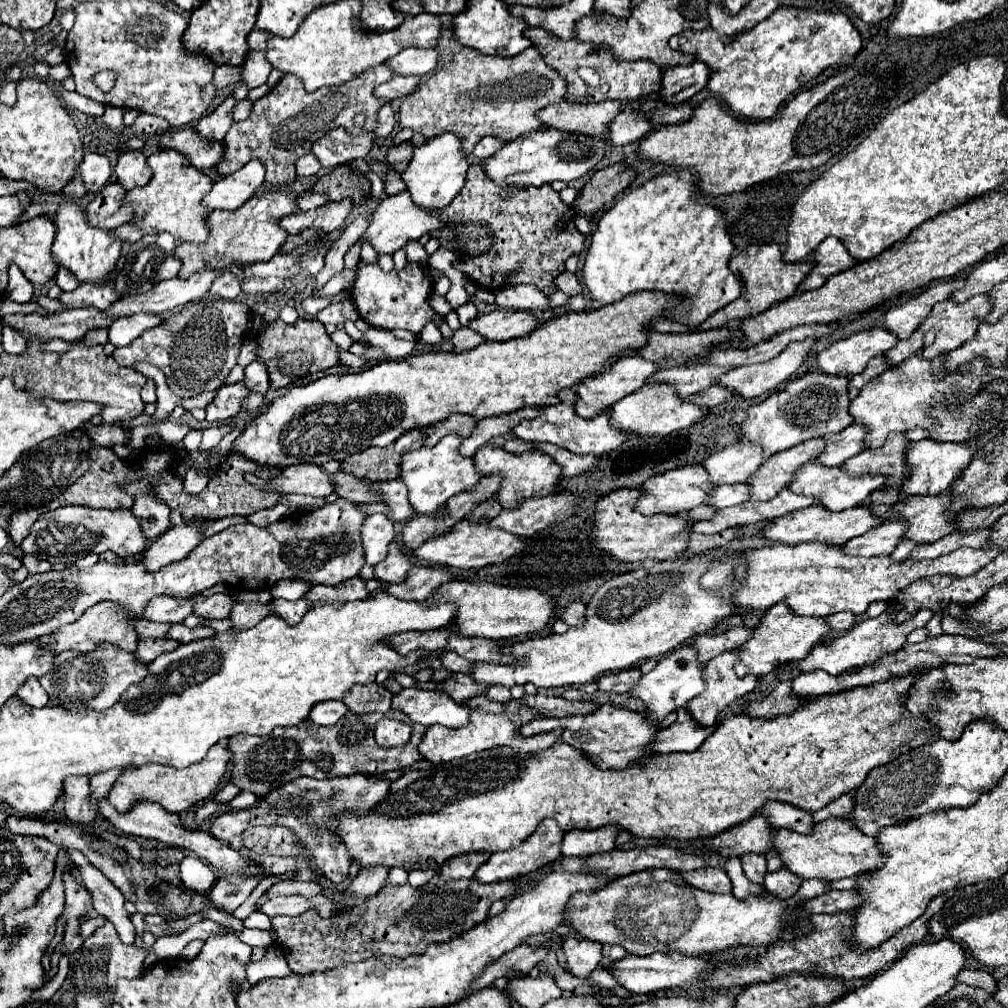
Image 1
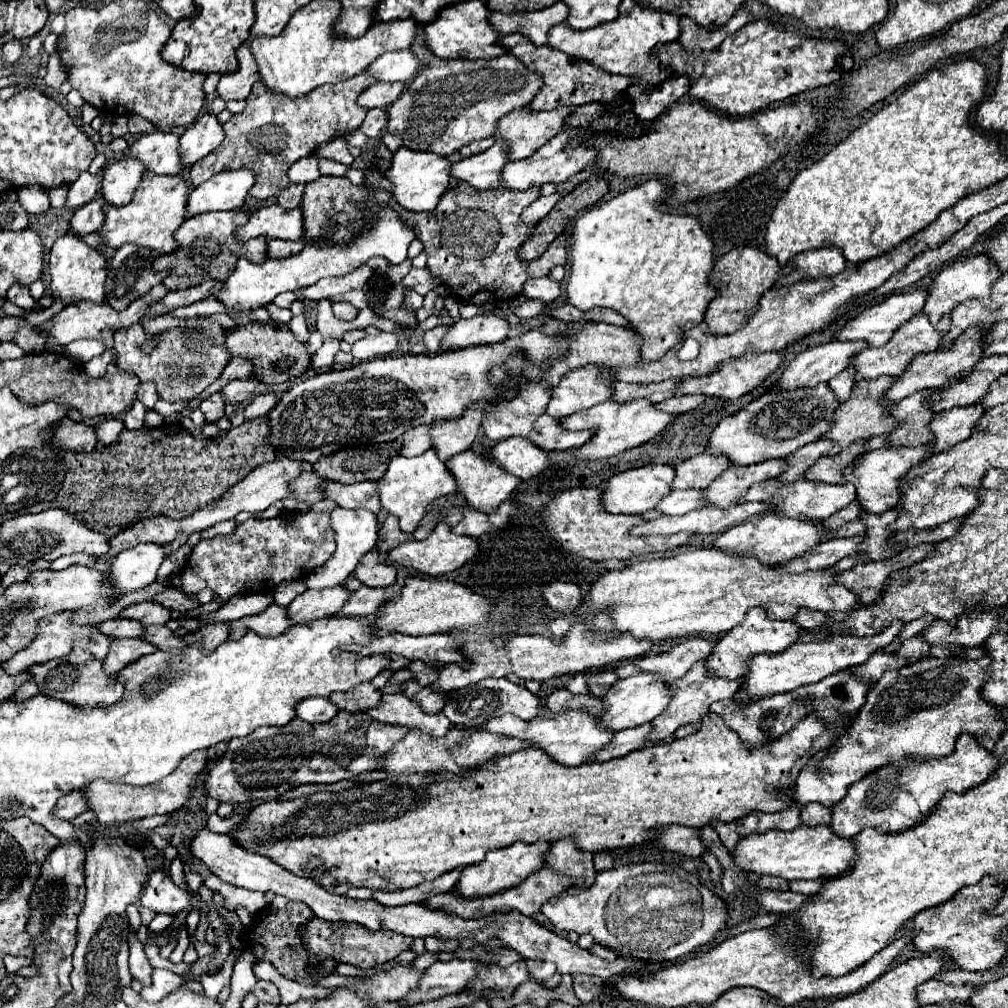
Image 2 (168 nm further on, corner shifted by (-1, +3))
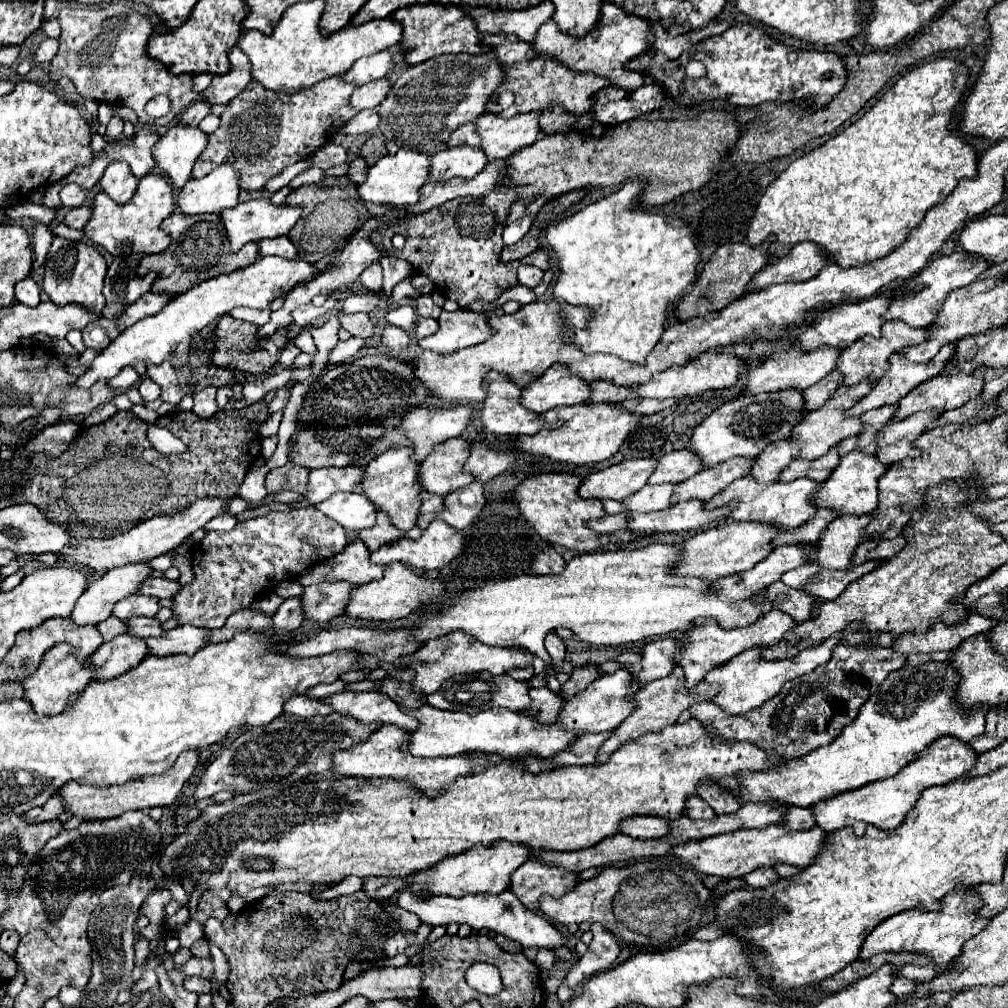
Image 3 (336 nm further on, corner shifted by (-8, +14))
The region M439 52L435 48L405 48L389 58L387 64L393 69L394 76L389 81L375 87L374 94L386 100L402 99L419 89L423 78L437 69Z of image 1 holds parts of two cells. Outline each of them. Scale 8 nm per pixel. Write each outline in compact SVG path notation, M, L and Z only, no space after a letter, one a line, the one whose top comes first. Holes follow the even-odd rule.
M410 47L389 58L387 64L393 69L394 75L425 78L440 65L439 58L439 52L435 48Z
M394 75L389 81L376 86L374 94L378 98L389 101L396 98L402 99L404 96L411 95L413 91L419 89L422 81L422 77Z

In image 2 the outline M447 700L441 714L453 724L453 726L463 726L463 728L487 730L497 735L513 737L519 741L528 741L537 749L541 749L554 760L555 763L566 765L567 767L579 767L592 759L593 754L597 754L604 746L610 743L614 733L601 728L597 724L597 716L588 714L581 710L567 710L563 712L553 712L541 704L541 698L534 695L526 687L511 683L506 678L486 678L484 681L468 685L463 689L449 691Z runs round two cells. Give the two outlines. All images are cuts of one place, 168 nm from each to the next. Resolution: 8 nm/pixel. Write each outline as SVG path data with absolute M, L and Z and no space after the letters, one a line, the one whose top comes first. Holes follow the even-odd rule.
M486 678L484 681L468 685L463 689L449 691L447 700L441 714L453 724L453 726L463 726L463 728L477 729L479 725L485 725L488 719L493 719L504 714L516 715L523 721L534 719L540 714L542 704L541 698L534 695L526 687L511 683L506 678Z
M544 706L540 714L529 721L523 721L516 715L504 714L488 719L485 725L479 725L477 730L487 730L497 735L519 739L519 741L528 741L537 749L546 752L555 763L567 767L579 767L587 763L592 759L593 754L597 754L599 750L608 745L614 736L613 732L597 724L597 716L588 714L588 712L581 710L553 712Z

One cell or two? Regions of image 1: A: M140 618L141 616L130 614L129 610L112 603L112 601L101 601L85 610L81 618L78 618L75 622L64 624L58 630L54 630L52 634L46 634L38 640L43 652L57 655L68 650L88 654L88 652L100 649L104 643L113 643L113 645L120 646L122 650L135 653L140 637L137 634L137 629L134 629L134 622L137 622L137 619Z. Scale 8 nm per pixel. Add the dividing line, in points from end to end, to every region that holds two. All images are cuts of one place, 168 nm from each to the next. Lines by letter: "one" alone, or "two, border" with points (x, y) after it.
A: one

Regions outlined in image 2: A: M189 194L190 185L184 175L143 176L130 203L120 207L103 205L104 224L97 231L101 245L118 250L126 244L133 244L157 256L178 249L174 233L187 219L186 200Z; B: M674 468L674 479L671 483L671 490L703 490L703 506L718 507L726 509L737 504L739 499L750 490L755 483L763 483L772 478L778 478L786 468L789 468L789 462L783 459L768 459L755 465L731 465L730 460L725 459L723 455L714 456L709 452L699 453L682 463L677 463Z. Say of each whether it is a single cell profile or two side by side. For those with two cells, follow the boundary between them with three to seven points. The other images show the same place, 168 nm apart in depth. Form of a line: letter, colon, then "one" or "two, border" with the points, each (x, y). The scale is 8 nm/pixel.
A: one
B: two, border (731, 466), (724, 470), (704, 491)

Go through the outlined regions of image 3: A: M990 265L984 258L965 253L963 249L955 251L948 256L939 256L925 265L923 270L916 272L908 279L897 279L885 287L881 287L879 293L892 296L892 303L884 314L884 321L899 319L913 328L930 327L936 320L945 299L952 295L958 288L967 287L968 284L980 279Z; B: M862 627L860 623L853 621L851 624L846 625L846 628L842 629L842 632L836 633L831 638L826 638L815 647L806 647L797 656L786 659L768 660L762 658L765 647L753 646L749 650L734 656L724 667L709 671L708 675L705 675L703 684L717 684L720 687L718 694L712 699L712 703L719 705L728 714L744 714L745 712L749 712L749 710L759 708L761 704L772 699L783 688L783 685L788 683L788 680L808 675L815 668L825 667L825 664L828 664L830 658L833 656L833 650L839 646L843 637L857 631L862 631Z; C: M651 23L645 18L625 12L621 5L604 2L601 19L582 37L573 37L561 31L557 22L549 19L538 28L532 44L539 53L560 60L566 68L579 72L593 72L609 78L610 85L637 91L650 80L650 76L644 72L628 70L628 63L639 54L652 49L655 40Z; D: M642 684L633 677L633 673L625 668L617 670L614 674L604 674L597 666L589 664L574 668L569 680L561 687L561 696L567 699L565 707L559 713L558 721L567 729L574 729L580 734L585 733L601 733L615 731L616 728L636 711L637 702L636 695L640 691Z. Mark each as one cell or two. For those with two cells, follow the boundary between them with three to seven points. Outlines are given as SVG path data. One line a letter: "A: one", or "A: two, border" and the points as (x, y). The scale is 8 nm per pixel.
A: one
B: one
C: one
D: two, border (602, 675), (584, 689), (567, 699)

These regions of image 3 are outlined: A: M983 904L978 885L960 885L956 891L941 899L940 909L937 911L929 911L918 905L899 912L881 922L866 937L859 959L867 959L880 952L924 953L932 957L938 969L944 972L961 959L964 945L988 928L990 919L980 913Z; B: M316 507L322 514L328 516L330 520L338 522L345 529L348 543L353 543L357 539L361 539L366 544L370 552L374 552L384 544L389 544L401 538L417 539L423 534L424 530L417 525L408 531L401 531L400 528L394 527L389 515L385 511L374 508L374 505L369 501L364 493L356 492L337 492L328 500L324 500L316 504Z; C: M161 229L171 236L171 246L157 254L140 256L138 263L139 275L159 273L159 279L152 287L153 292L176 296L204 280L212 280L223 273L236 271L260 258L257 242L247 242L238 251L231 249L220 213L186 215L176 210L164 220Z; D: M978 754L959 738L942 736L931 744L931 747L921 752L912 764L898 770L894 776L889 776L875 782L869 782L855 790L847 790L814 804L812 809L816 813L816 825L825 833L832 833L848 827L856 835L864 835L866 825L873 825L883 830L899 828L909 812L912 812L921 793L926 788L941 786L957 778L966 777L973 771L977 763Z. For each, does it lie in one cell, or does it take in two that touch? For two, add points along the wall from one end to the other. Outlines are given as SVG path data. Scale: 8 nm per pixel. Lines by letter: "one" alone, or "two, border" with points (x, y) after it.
A: one
B: two, border (377, 511), (375, 523), (367, 530), (363, 530), (358, 535), (358, 538)
C: one
D: one

